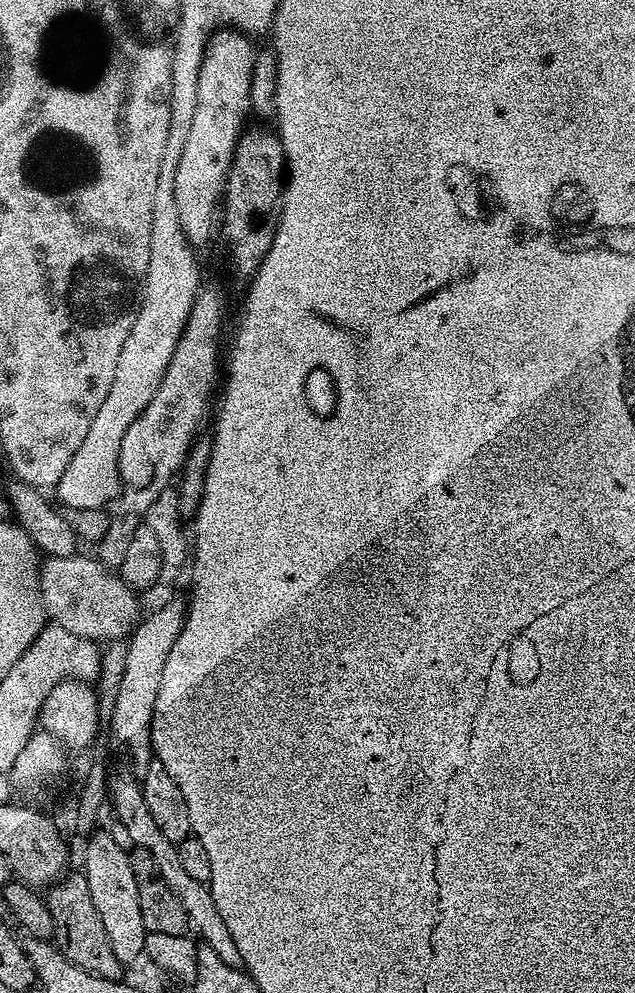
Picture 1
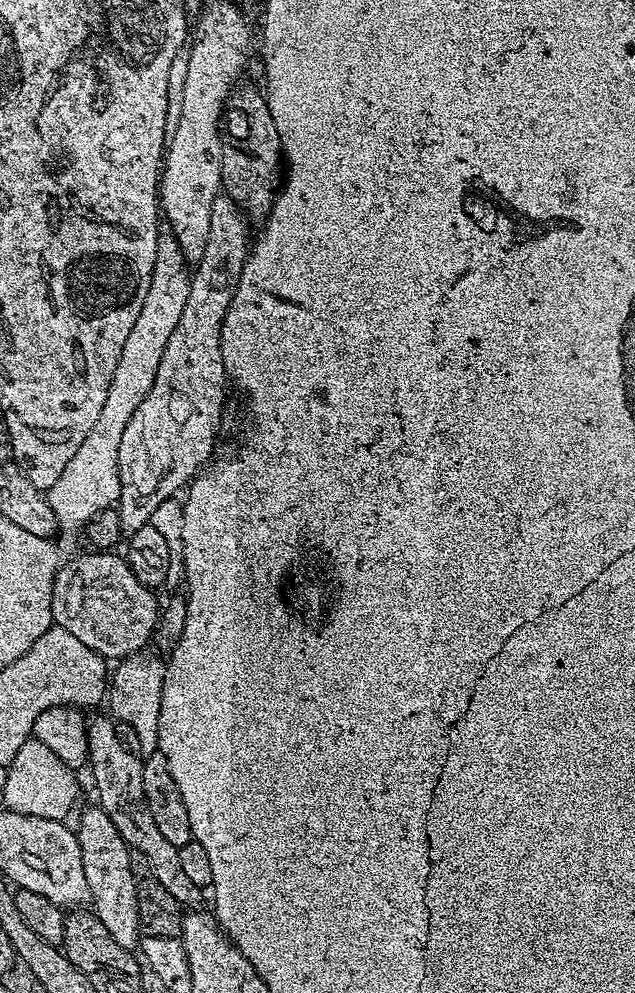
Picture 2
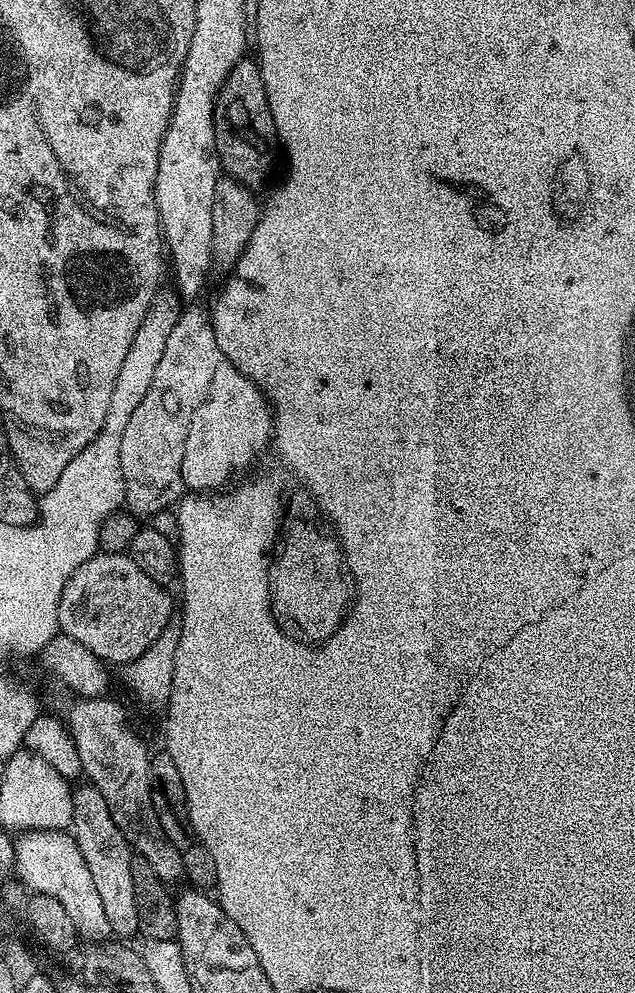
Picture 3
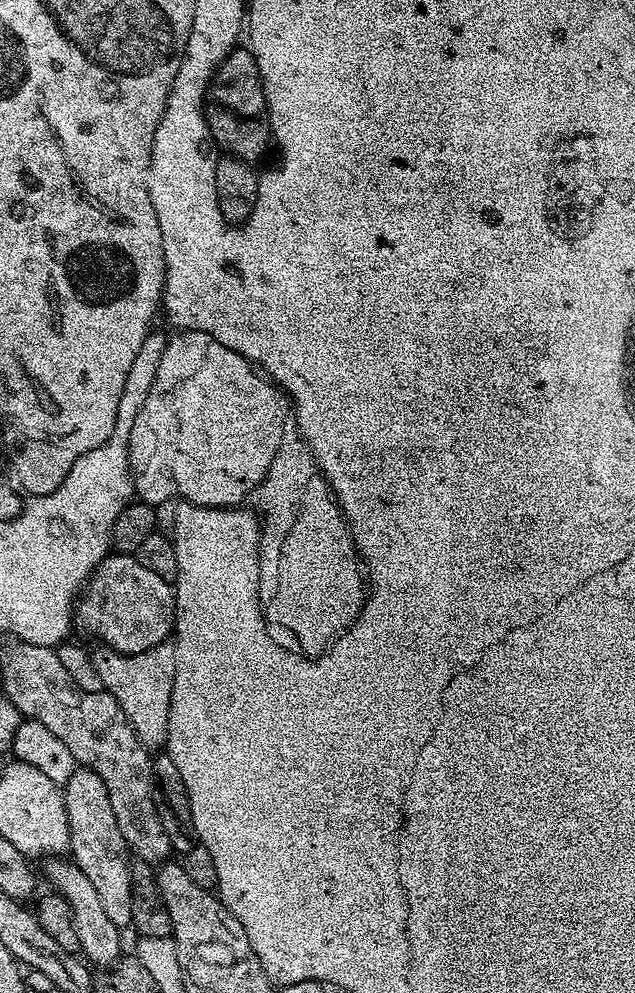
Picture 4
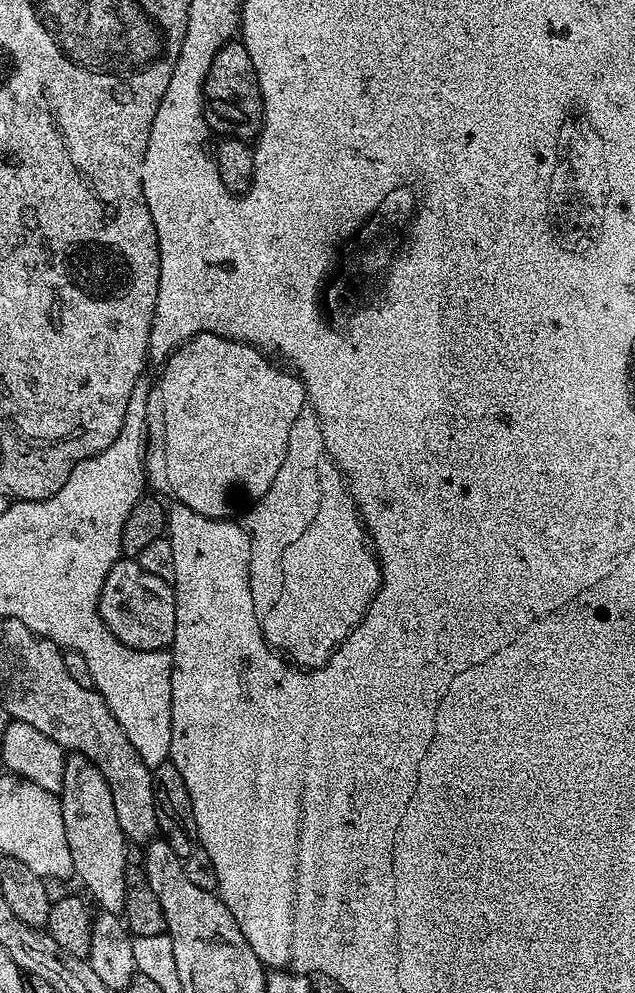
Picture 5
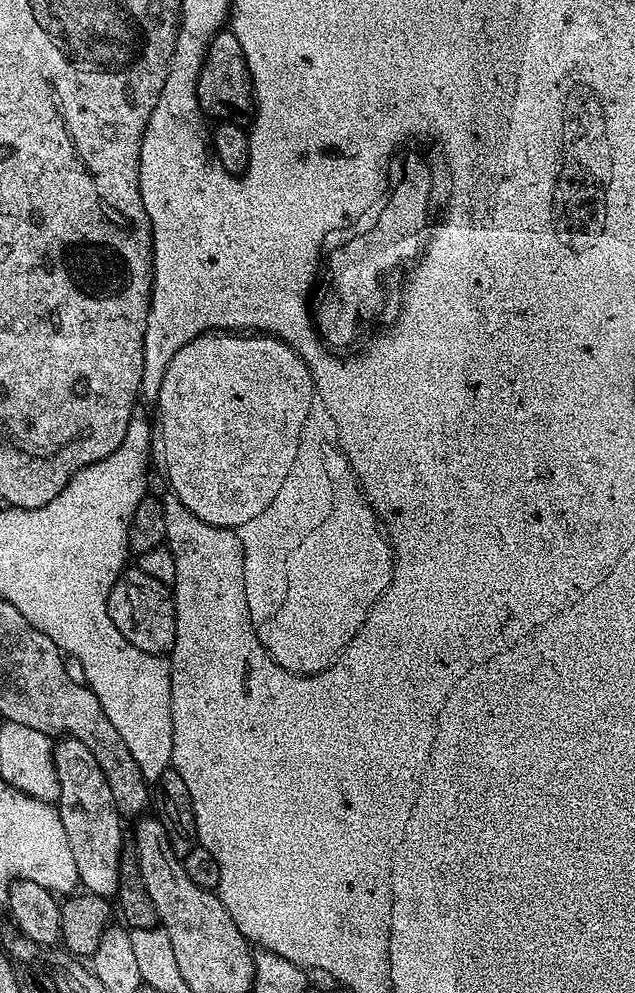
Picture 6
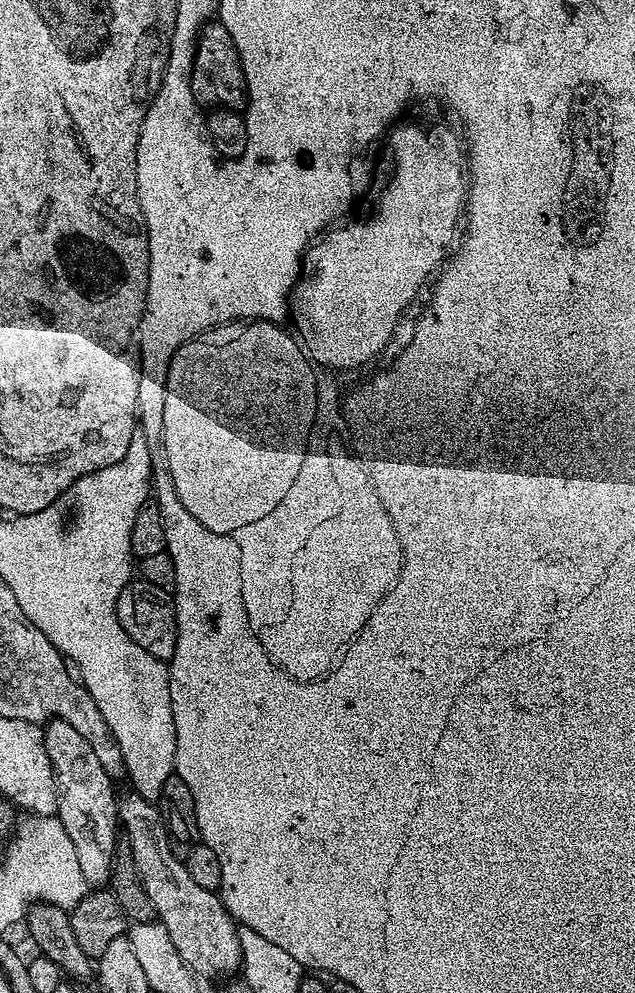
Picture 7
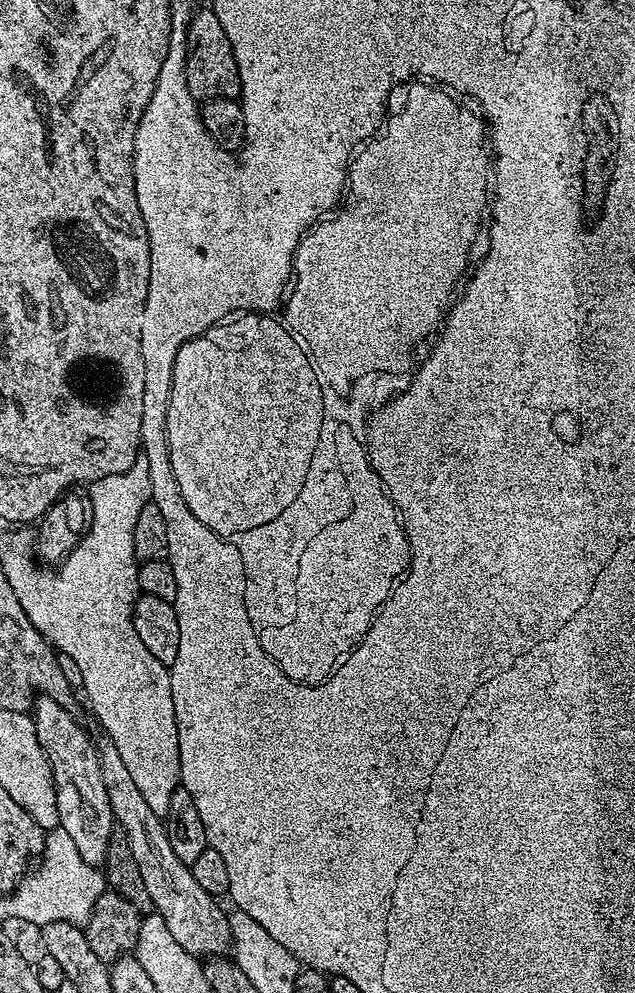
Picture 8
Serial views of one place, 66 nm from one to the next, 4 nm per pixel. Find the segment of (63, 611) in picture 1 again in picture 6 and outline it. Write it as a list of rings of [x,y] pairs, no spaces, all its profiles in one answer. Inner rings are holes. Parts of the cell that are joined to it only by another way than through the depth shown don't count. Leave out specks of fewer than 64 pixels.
[[[138,568],[127,569],[111,588],[108,613],[119,633],[138,650],[152,656],[171,653],[176,637],[176,609],[173,593],[167,585]]]

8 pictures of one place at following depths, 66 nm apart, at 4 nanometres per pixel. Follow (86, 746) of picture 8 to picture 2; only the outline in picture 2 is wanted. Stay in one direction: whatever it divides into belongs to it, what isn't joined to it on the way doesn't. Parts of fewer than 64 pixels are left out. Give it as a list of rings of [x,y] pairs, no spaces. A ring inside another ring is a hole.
[[[98,806],[88,808],[80,816],[80,825],[74,828],[82,850],[82,870],[86,870],[86,886],[90,886],[91,911],[110,930],[110,938],[118,946],[132,950],[142,939],[138,922],[138,898],[134,874],[130,870],[128,843],[118,834],[118,826]]]

